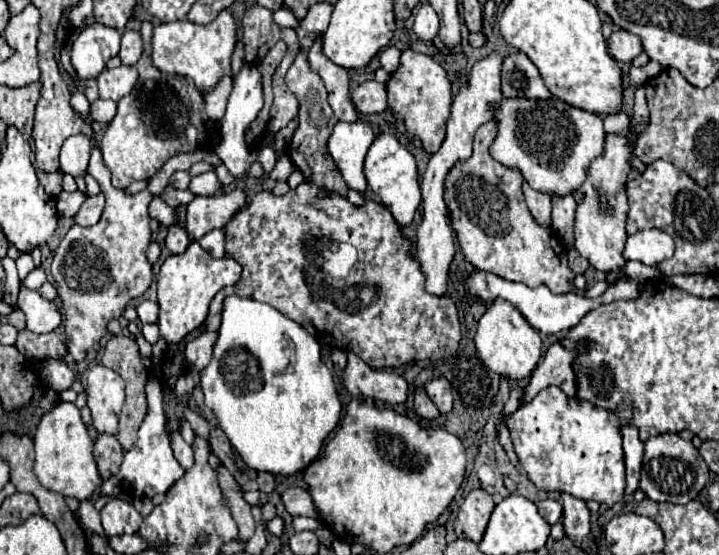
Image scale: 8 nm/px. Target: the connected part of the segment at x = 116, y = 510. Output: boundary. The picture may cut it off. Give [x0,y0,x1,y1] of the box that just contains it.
[101,499,143,537]

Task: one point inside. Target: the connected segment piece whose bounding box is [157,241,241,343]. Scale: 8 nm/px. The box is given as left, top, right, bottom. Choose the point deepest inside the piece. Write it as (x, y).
(186, 284)

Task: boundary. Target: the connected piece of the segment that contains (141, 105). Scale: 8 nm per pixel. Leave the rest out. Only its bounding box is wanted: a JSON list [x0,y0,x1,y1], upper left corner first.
[99,23,207,189]

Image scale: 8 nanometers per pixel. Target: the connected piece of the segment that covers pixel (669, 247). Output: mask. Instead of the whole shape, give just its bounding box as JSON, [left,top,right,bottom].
[623,227,673,265]

